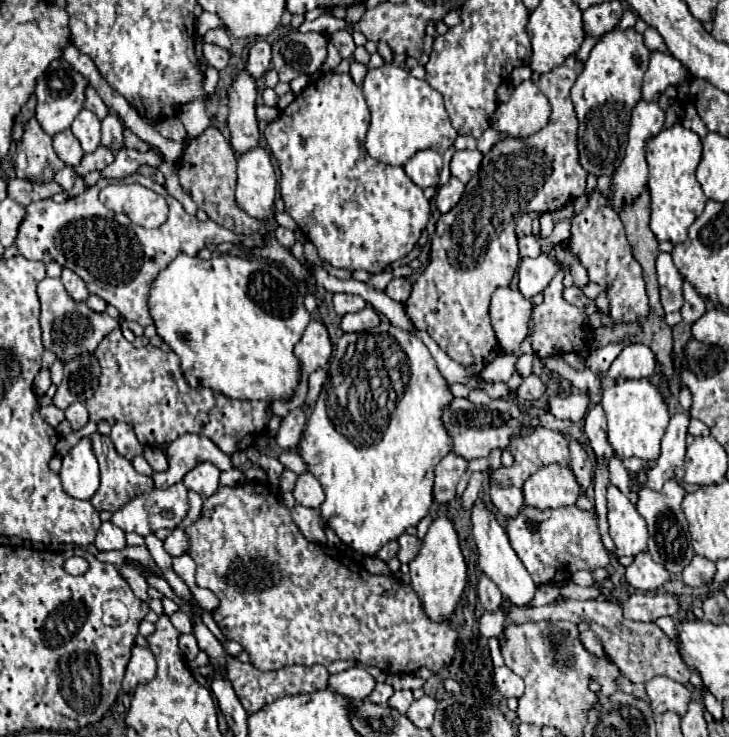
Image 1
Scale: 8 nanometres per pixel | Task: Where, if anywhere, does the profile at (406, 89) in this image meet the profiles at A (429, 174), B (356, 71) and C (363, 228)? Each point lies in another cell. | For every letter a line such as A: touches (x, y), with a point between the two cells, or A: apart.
A: touches (420, 150)
B: touches (364, 78)
C: touches (366, 135)

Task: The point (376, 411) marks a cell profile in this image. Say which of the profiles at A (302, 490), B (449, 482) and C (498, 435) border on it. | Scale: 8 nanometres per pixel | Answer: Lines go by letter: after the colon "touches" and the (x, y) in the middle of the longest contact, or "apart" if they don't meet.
A: touches (320, 485)
B: touches (434, 475)
C: touches (447, 428)

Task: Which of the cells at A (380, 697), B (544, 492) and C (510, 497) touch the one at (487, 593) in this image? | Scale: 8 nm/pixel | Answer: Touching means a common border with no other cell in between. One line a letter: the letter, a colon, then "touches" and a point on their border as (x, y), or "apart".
A: apart
B: apart
C: apart

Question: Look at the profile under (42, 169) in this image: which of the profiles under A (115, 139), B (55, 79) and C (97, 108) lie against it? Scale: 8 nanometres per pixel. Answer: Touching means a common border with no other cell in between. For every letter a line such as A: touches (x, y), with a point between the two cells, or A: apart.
A: apart
B: touches (41, 127)
C: apart

